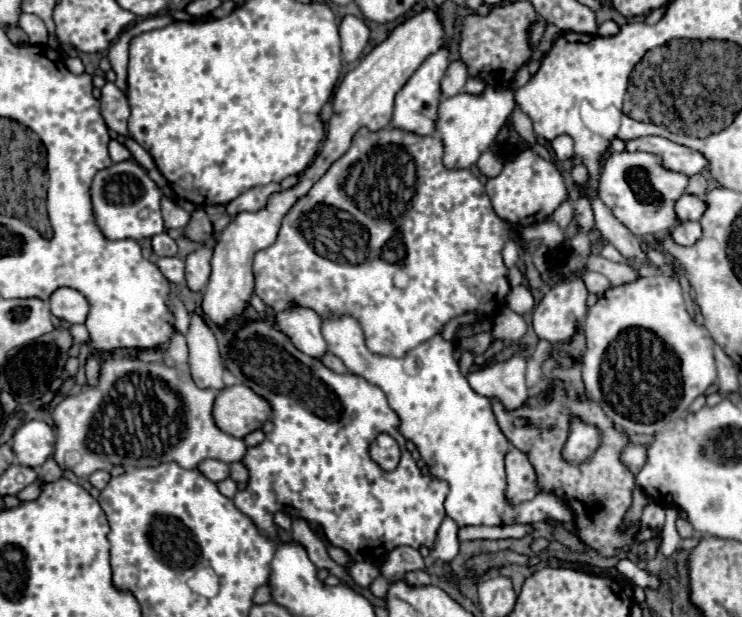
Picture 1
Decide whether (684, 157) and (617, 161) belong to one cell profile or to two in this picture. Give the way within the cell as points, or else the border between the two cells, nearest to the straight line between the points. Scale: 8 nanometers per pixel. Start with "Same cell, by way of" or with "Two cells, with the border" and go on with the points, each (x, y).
Two cells, with the border (625, 149), (628, 152), (644, 151), (659, 154), (664, 168), (683, 172), (689, 177)

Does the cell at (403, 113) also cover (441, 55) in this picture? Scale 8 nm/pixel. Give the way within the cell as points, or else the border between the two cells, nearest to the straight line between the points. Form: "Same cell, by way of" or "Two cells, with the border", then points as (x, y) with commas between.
Same cell, by way of (401, 102), (424, 74)

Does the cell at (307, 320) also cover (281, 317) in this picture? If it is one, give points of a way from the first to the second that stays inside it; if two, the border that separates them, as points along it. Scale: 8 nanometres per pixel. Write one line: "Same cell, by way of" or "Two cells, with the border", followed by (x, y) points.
Same cell, by way of (294, 321)

